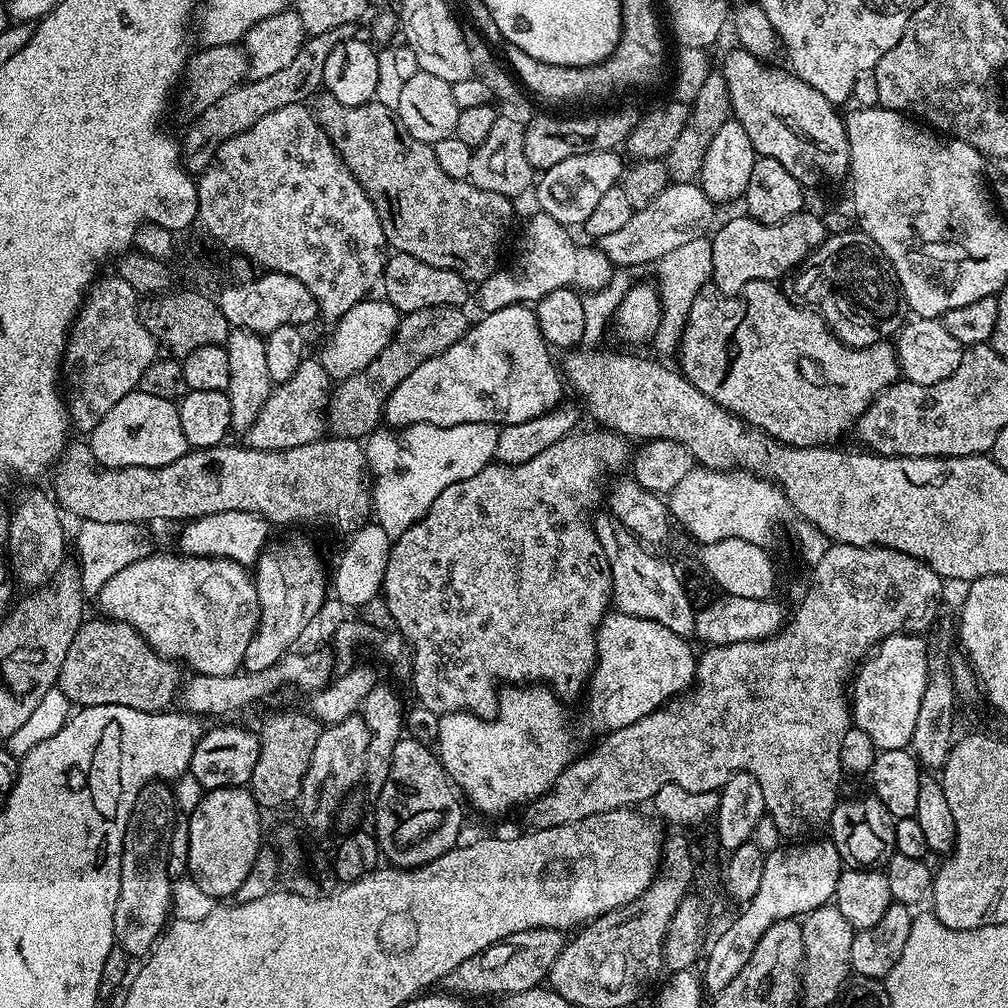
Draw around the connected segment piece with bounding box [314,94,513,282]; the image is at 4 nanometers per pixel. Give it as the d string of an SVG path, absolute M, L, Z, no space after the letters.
M320 94L315 97L314 111L316 113L316 121L324 127L324 133L330 138L334 150L338 150L342 162L346 162L346 166L354 174L354 178L358 178L360 185L368 191L370 202L382 222L382 230L384 231L384 237L388 240L389 249L401 252L402 254L410 254L430 266L454 270L463 280L469 282L484 280L491 272L496 271L498 267L496 251L499 250L500 243L503 242L504 235L507 234L508 227L512 224L513 201L502 194L490 194L490 190L482 190L478 186L474 186L469 179L459 180L458 178L450 178L450 174L445 174L442 166L438 166L438 158L434 158L432 145L421 140L416 140L414 134L410 134L410 130L406 130L406 126L402 126L402 122L395 111L389 105L387 108L386 105L380 103L373 102L371 104L363 104L362 106L342 106L342 102L338 102L338 98L327 94Z

